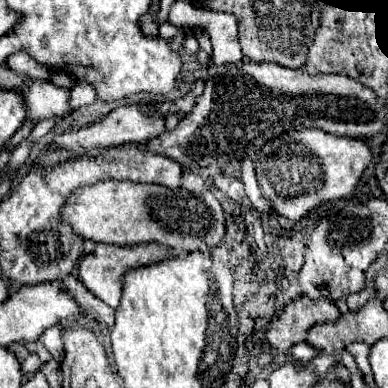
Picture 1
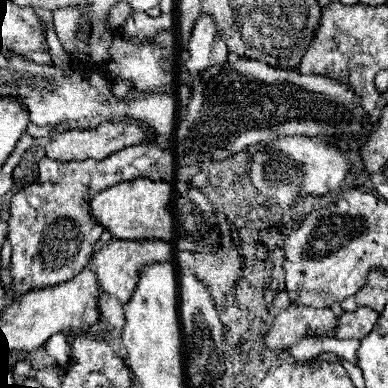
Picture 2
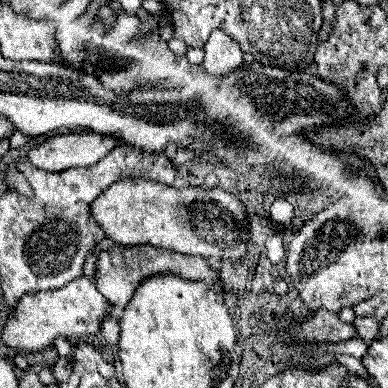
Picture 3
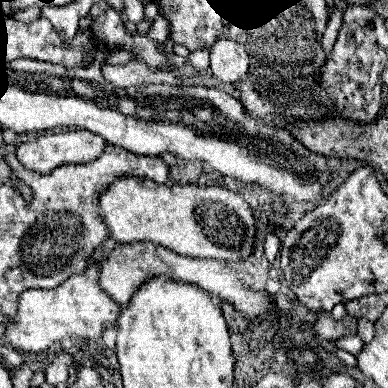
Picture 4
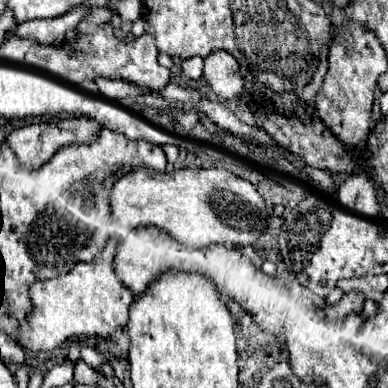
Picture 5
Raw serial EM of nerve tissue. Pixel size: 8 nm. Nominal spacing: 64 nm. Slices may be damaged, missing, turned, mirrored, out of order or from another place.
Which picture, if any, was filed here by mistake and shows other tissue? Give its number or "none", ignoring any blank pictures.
none

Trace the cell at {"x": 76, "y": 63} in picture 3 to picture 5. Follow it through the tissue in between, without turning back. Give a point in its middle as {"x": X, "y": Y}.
{"x": 52, "y": 32}

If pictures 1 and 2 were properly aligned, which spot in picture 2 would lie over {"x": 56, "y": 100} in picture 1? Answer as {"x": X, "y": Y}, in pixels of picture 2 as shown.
{"x": 66, "y": 97}

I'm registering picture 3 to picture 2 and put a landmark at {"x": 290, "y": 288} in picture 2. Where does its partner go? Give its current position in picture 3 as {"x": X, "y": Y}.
{"x": 301, "y": 289}

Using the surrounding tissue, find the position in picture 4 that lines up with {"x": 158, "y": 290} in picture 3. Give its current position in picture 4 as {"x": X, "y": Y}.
{"x": 155, "y": 288}

